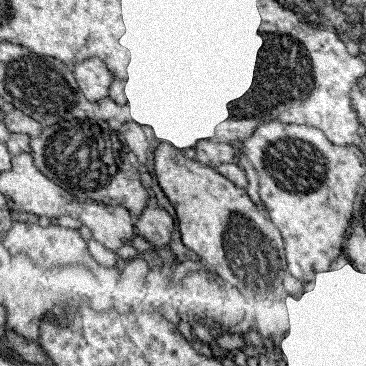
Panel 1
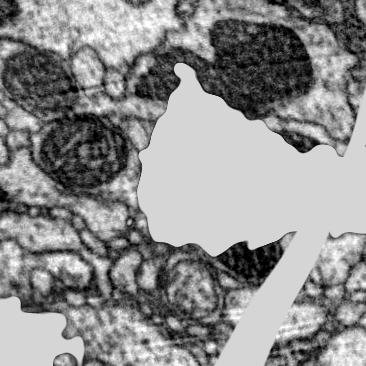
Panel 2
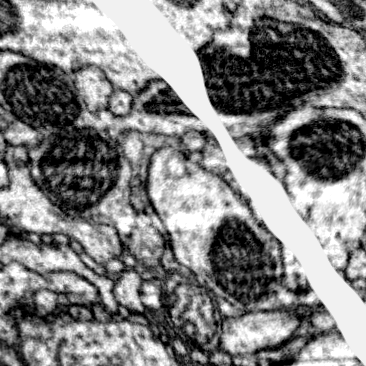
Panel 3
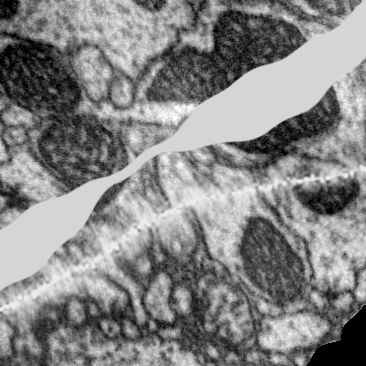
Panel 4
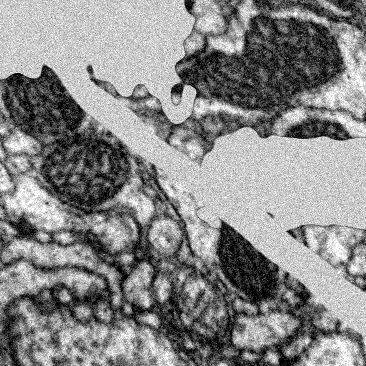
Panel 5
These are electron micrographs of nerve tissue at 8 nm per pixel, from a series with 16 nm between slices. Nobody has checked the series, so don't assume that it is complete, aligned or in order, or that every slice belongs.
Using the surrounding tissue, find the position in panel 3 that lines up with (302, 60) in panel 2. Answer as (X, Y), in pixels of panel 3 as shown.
(331, 58)

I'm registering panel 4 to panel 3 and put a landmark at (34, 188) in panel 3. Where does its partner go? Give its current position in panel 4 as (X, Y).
(35, 162)

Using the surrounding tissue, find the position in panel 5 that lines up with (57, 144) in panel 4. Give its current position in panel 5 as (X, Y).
(59, 167)

